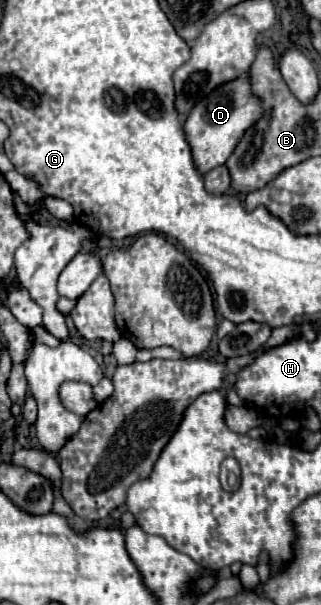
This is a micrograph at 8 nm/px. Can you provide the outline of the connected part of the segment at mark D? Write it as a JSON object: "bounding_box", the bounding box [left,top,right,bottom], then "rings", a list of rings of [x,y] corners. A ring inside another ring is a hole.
{"bounding_box":[184,75,264,175],"rings":[[[248,75],[238,77],[230,83],[224,83],[222,87],[212,91],[206,99],[202,99],[192,109],[192,113],[188,115],[188,119],[184,123],[186,141],[190,143],[190,149],[194,155],[194,165],[198,167],[198,173],[206,175],[214,167],[224,165],[226,159],[230,157],[230,153],[234,151],[234,147],[238,145],[240,137],[244,135],[244,131],[248,127],[252,127],[262,113],[264,113],[264,109],[262,109],[260,99],[250,93]]]}

